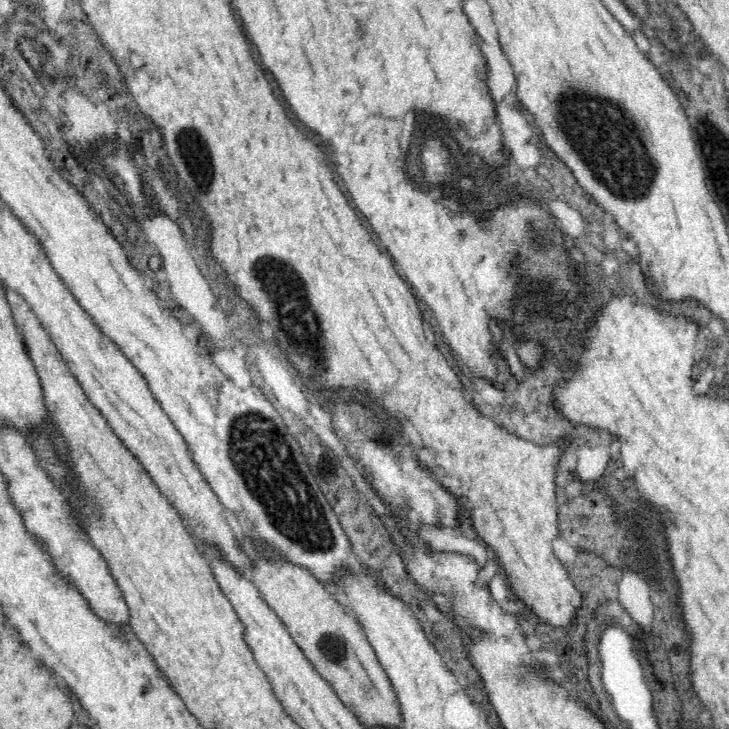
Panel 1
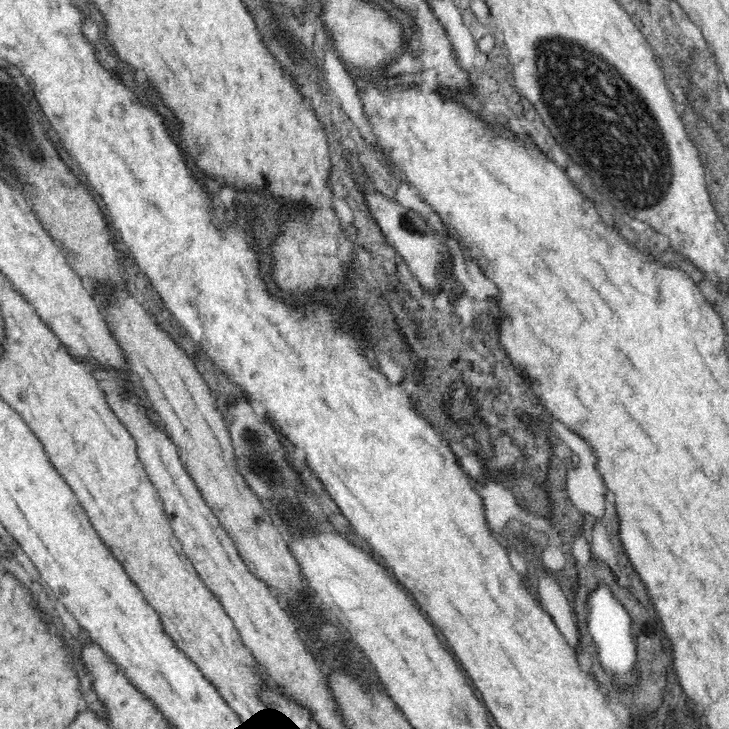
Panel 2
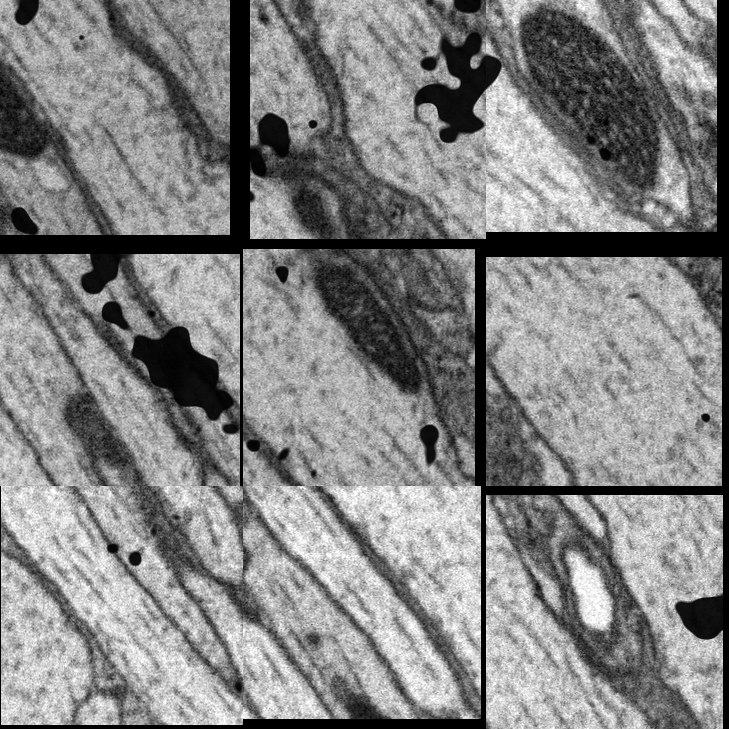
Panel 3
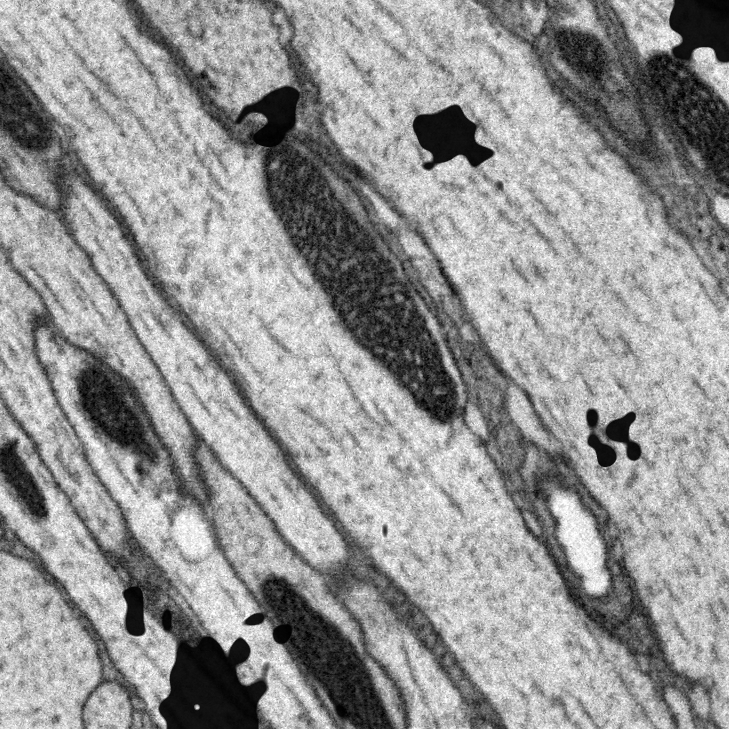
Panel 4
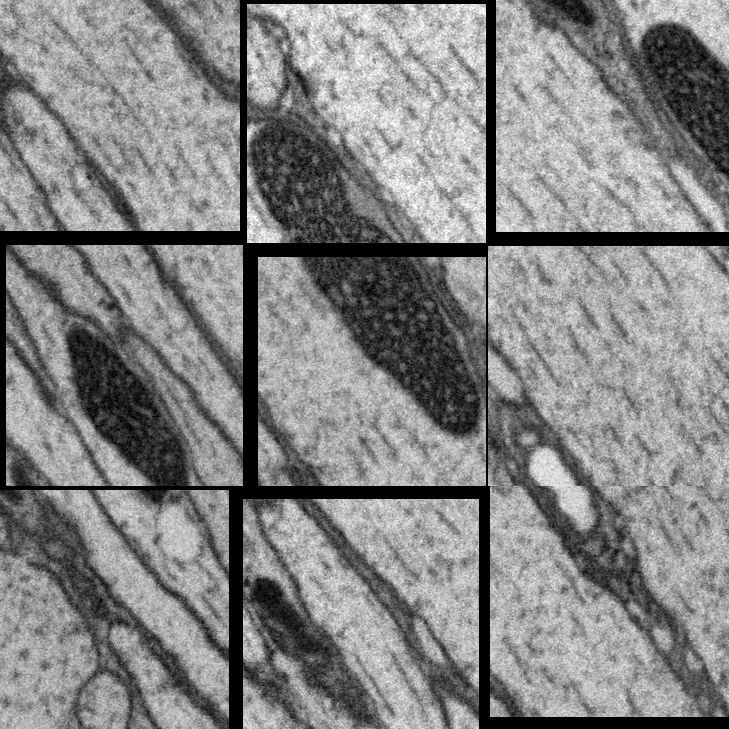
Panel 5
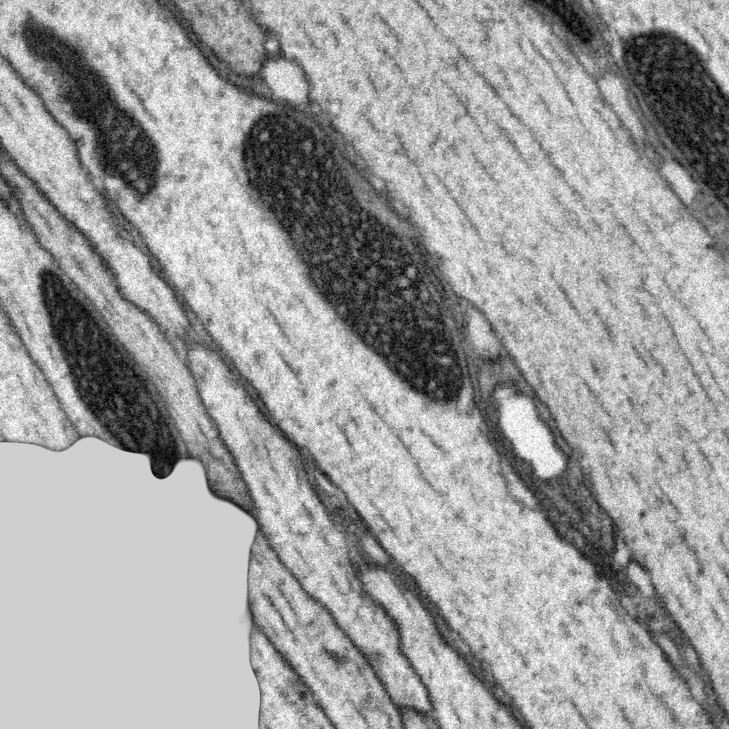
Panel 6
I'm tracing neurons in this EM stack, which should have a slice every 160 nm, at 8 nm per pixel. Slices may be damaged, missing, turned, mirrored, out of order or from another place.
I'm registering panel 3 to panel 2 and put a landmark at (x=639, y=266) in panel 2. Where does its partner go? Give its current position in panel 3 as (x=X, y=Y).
(x=631, y=280)

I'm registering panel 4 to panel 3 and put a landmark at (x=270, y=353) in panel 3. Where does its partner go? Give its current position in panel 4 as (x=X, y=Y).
(x=282, y=347)

